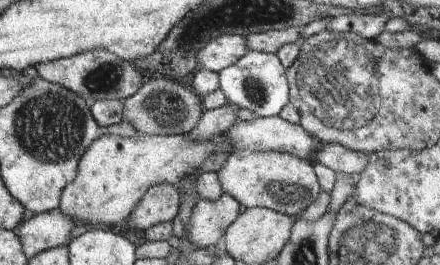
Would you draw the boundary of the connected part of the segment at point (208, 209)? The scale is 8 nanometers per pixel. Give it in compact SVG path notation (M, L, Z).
M222 192L216 201L198 199L188 221L188 241L199 248L221 245L226 229L242 210L237 198L228 193Z

